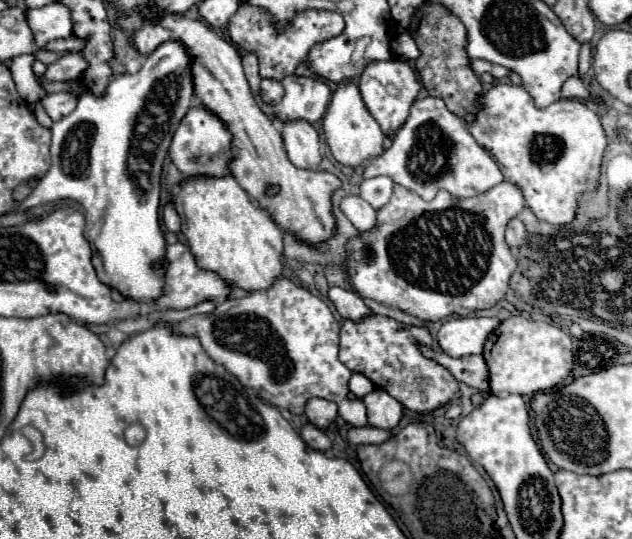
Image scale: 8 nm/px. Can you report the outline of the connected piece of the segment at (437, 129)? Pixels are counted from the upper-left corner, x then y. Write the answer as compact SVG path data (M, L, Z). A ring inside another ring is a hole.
M432 96L412 104L408 122L396 134L392 146L368 162L364 178L374 176L388 176L424 200L432 200L438 190L448 190L456 198L470 198L504 180L498 164L476 144L468 126L446 108L444 100Z

